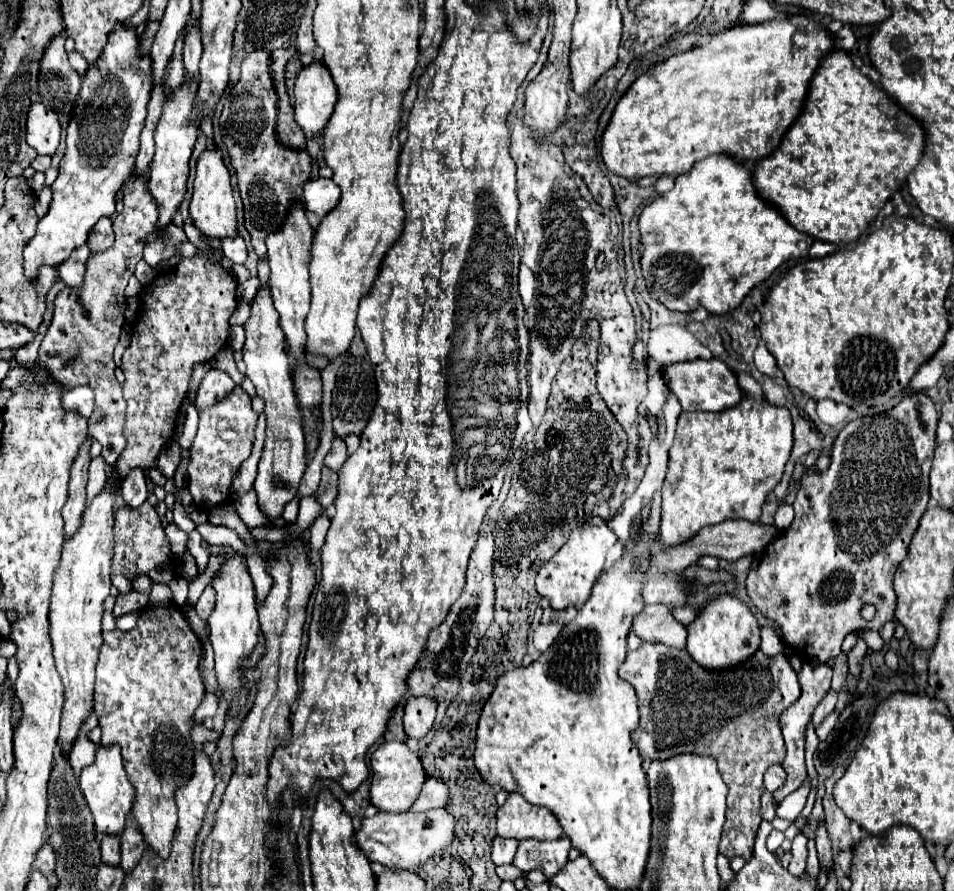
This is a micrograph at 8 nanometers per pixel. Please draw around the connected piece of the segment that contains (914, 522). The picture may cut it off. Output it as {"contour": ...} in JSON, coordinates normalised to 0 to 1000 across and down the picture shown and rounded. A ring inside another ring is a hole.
{"contour":[[[954,442],[950,444],[941,456],[937,456],[935,460],[929,460],[920,467],[908,467],[908,469],[899,469],[889,474],[883,485],[878,487],[878,492],[874,494],[874,503],[872,503],[872,521],[866,530],[845,530],[841,534],[841,545],[836,550],[836,557],[832,561],[832,584],[828,588],[826,595],[818,597],[816,606],[811,606],[811,611],[807,611],[807,615],[803,615],[803,620],[797,624],[797,633],[786,640],[784,649],[782,649],[782,662],[784,669],[788,673],[788,678],[809,698],[816,700],[818,709],[820,709],[820,718],[826,725],[828,732],[834,732],[843,738],[855,738],[862,745],[876,738],[881,734],[881,723],[887,716],[889,709],[904,709],[904,707],[922,707],[922,703],[927,703],[929,698],[937,698],[937,685],[939,685],[939,664],[937,664],[937,644],[943,635],[943,631],[948,629],[954,606],[964,588],[966,577],[973,570],[973,561],[975,561],[975,552],[973,552],[973,532],[977,525],[977,514],[979,514],[979,489],[981,489],[981,476],[983,476],[983,465],[979,458],[979,451],[971,444],[971,442]],[[908,678],[918,678],[920,687],[916,698],[904,696],[901,685]]]}

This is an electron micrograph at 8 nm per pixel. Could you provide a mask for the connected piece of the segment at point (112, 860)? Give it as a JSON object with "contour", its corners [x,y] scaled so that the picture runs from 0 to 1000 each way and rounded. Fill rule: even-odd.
{"contour":[[[109,938],[107,947],[107,967],[113,972],[124,972],[126,970],[126,943],[124,938]]]}

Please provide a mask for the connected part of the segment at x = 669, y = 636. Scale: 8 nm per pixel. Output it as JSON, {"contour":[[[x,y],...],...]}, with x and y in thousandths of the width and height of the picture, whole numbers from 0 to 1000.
{"contour":[[[677,680],[665,694],[662,707],[675,721],[694,721],[698,725],[719,730],[719,703],[709,698],[706,691],[694,680]]]}

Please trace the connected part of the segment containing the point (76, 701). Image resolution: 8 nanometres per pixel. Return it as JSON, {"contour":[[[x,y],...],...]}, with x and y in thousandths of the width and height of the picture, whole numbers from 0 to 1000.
{"contour":[[[111,548],[96,561],[88,572],[86,590],[75,606],[65,613],[65,629],[61,642],[57,644],[55,676],[52,676],[52,716],[59,738],[59,752],[65,759],[69,772],[69,788],[65,799],[65,817],[61,826],[61,837],[65,848],[73,848],[84,817],[99,797],[99,750],[103,743],[107,709],[105,696],[109,689],[109,673],[115,669],[115,633],[117,633],[117,575],[119,575],[119,554]]]}

